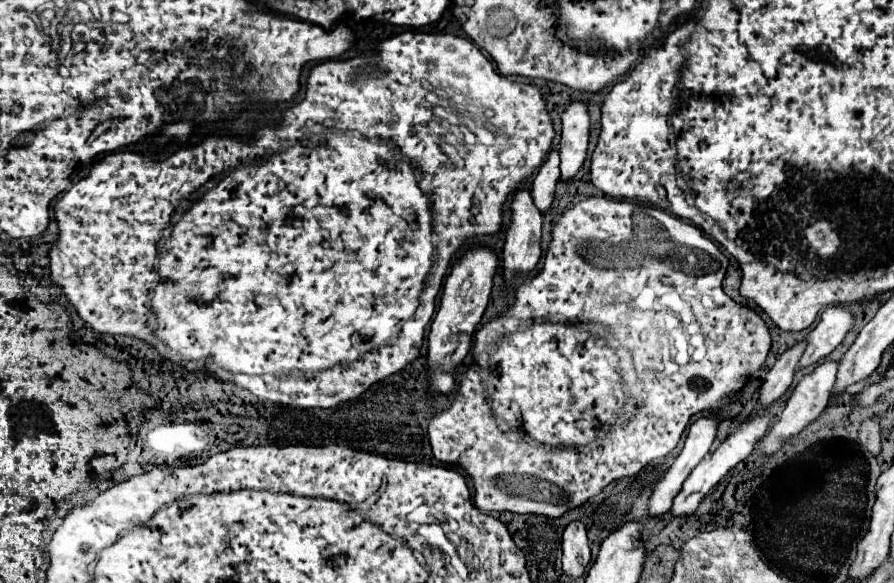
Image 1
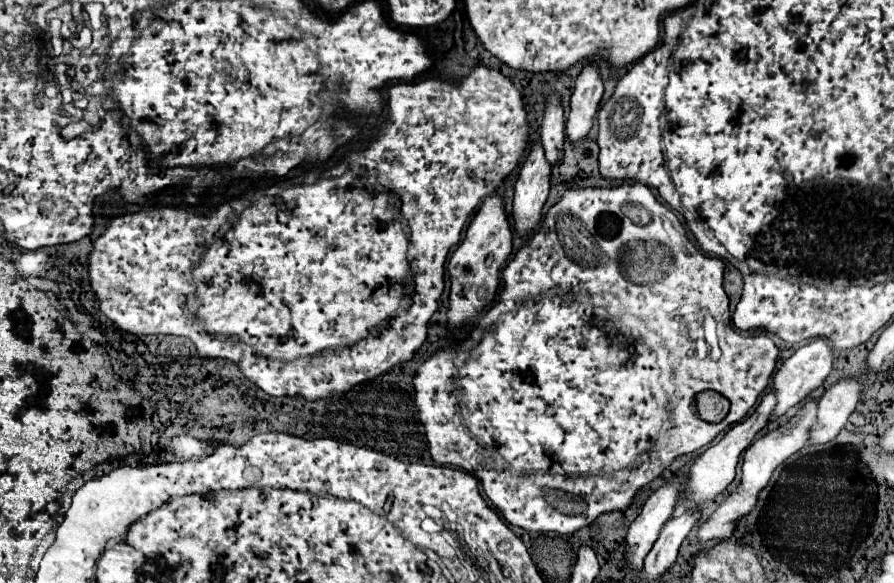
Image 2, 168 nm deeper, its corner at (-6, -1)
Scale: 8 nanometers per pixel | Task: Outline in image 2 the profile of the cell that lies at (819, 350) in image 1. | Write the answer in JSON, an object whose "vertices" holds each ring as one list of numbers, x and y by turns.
{"vertices":[[817,338,817,340,811,340,809,344,801,346,791,358,787,358,783,362,783,366,773,376,771,390,773,390,775,398,777,398,777,406,771,412,769,422,775,422,777,418,781,418,789,408,803,402,813,390,817,390,823,384,823,380,827,378,827,374,831,372,831,366,833,366,833,356,831,354,833,354,833,350,831,350,829,342,825,338]]}

